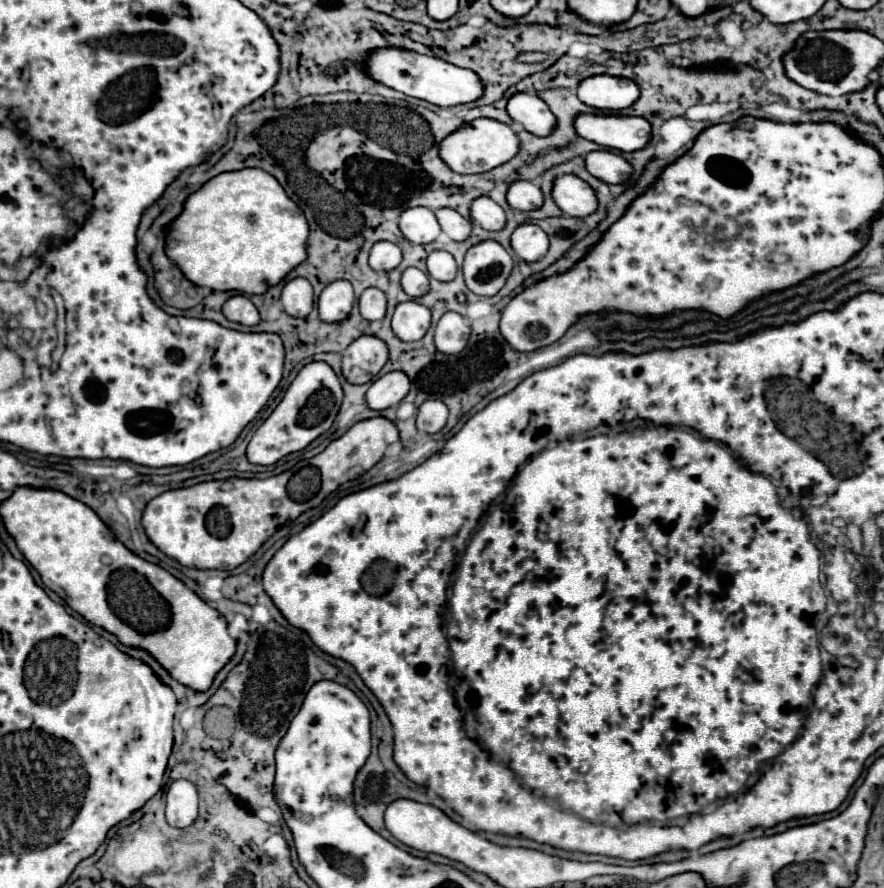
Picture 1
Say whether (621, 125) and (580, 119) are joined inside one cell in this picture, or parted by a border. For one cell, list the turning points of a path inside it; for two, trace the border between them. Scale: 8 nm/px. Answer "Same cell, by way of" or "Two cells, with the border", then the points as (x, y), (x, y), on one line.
Same cell, by way of (601, 125)

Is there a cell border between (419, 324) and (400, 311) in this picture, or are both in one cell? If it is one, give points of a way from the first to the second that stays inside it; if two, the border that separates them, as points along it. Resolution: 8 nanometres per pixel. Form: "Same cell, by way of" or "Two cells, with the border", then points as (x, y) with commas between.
Same cell, by way of (413, 314)

